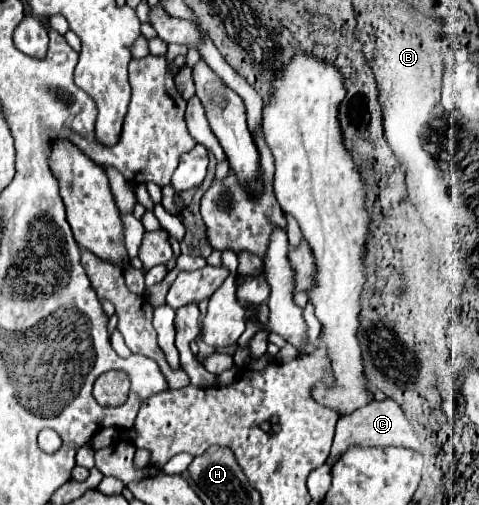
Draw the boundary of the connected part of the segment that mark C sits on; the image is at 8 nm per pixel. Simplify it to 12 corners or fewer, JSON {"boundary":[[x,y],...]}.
{"boundary":[[392,399],[340,417],[326,463],[348,445],[420,451],[414,427]]}

